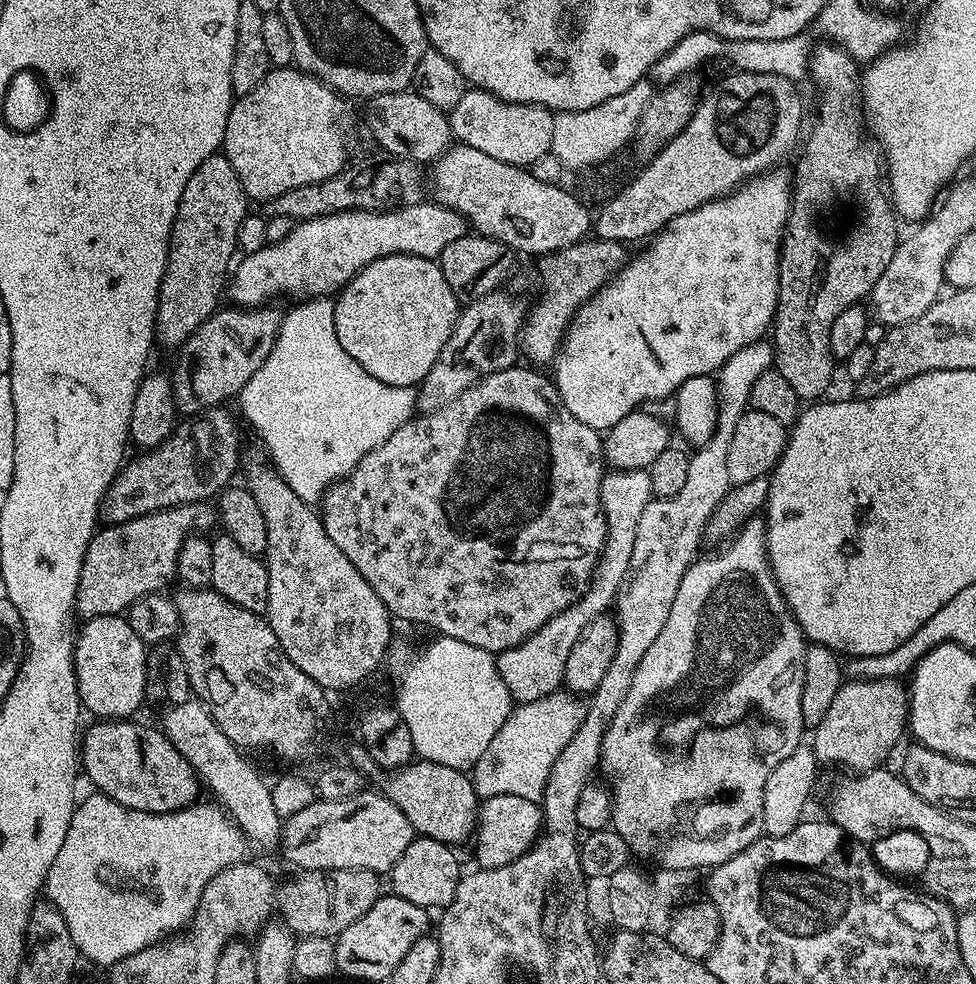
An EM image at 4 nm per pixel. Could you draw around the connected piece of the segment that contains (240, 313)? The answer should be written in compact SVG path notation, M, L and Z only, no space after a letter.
M228 306L223 310L218 310L175 353L176 365L170 369L172 377L172 396L176 400L177 409L184 414L195 414L204 411L205 408L214 408L223 405L224 400L239 397L241 390L254 378L258 366L266 362L270 350L276 341L276 335L280 329L282 319L281 313L275 312L275 307L265 306L263 308L237 308Z

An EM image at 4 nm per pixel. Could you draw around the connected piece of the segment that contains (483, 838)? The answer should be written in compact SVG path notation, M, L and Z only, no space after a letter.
M513 794L485 799L476 813L476 860L480 868L501 868L526 854L542 835L542 808L539 803Z

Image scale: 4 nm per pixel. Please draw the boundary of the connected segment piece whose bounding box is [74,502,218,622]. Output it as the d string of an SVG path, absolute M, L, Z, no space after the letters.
M201 502L101 527L93 535L84 555L75 615L79 619L81 616L84 622L99 616L118 616L127 613L128 607L138 602L138 598L152 592L163 593L167 589L164 587L177 579L176 563L185 540L197 530L208 530L204 528L217 527L217 524L217 509L211 503Z

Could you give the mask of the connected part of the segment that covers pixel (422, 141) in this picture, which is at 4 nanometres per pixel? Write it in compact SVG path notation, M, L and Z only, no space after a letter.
M415 90L378 94L371 97L367 104L368 128L387 155L401 156L417 162L431 162L444 155L453 143L448 116L438 110L438 106L430 106L430 102L426 102L426 98L422 98Z

